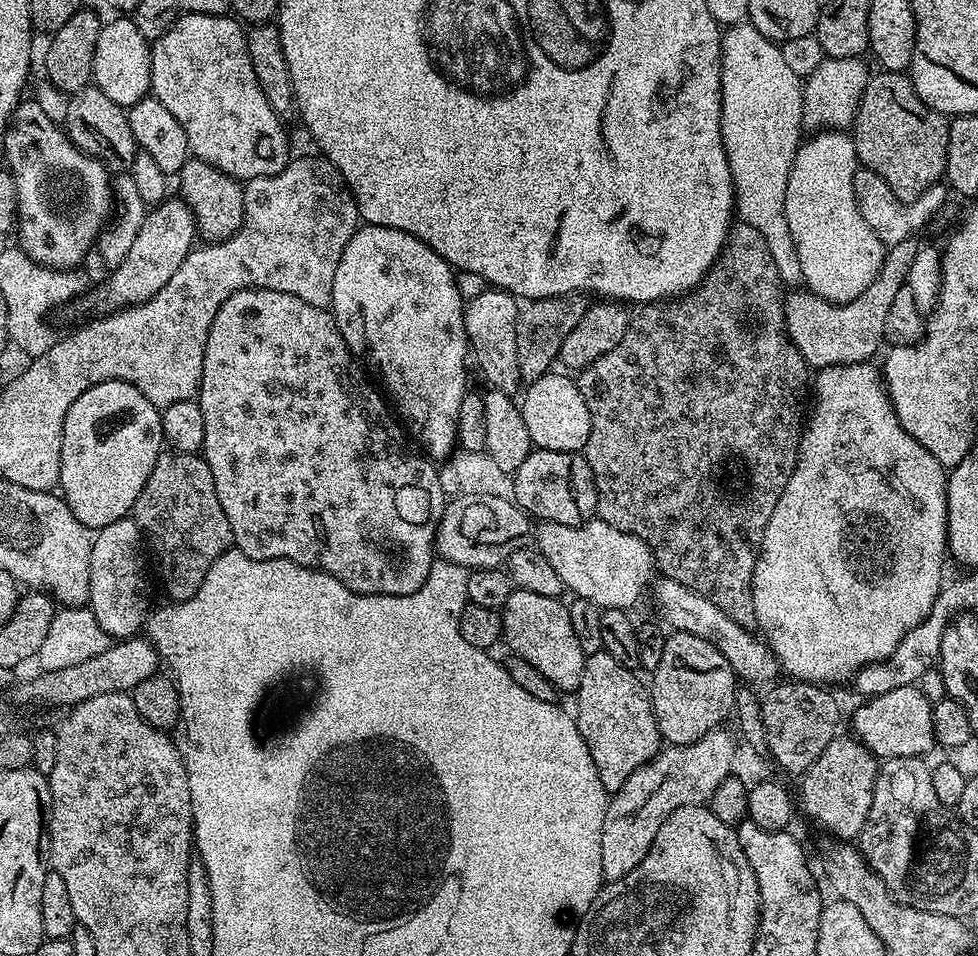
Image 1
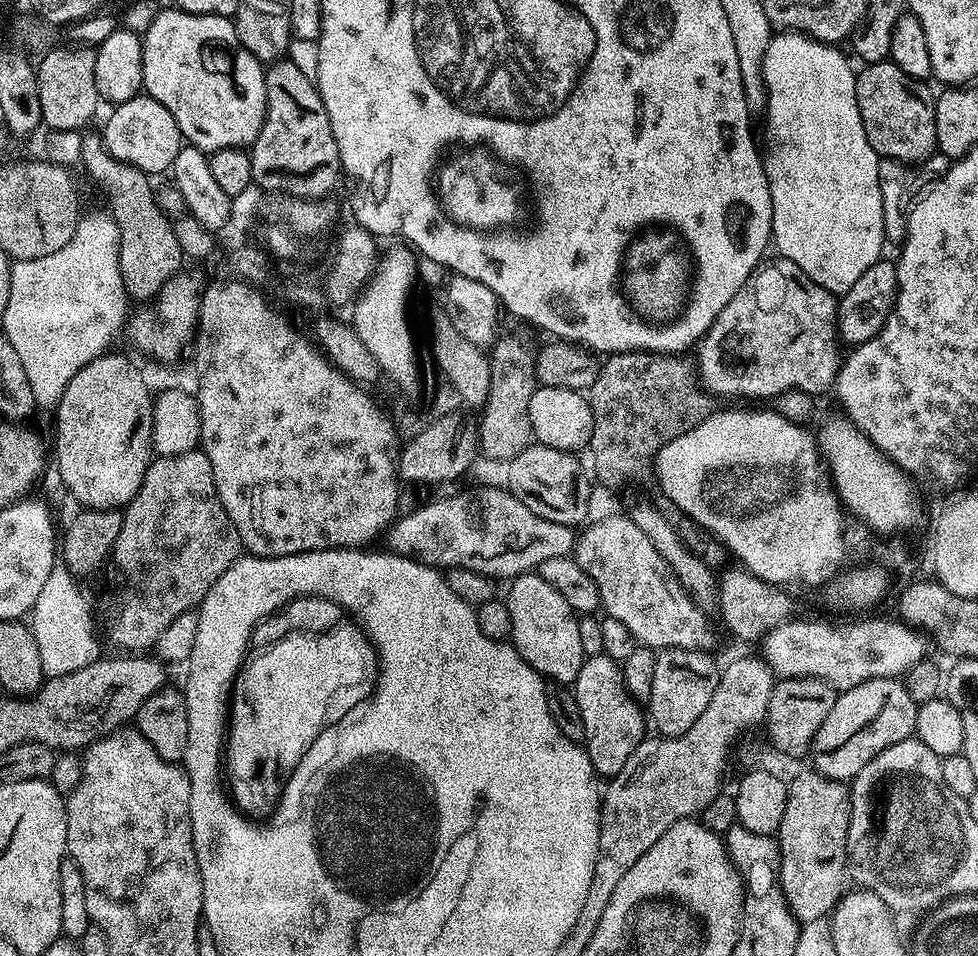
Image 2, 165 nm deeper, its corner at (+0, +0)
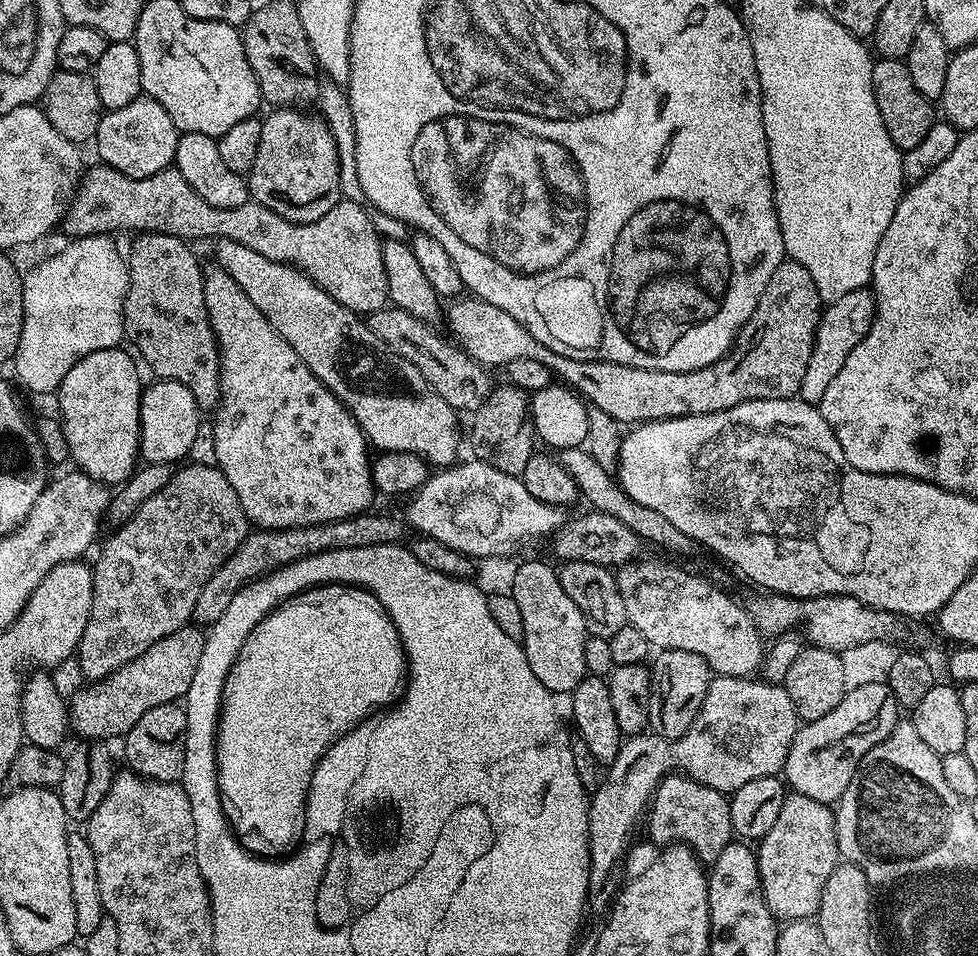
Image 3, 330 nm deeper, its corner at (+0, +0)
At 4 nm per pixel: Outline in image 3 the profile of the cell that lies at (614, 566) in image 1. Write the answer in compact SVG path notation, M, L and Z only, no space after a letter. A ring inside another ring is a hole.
M637 558L625 564L615 573L622 602L626 602L628 623L634 625L642 634L646 634L653 649L690 650L698 654L708 664L716 676L751 677L752 672L761 667L766 659L766 640L754 626L752 617L743 603L731 600L720 588L715 588L708 580L679 568L676 564L667 564L664 560L643 560Z

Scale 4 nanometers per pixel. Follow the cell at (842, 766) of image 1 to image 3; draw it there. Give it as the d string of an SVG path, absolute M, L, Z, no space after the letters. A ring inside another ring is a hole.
M789 791L774 826L759 841L756 852L764 901L777 921L807 920L817 915L827 879L834 870L835 845L835 811L806 798L806 794Z

